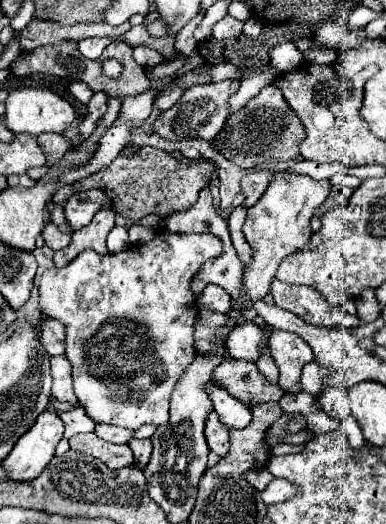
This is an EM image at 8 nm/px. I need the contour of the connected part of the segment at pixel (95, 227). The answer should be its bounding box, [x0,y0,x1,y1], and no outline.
[54,207,116,267]

